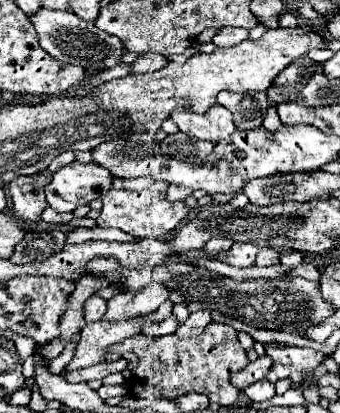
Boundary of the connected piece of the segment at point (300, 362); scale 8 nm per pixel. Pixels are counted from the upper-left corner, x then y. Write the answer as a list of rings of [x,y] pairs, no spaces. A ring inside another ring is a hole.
[[[264,345],[266,355],[272,357],[272,367],[266,379],[276,383],[278,379],[286,379],[292,371],[314,369],[324,361],[324,353],[306,347],[288,347],[288,345]]]

